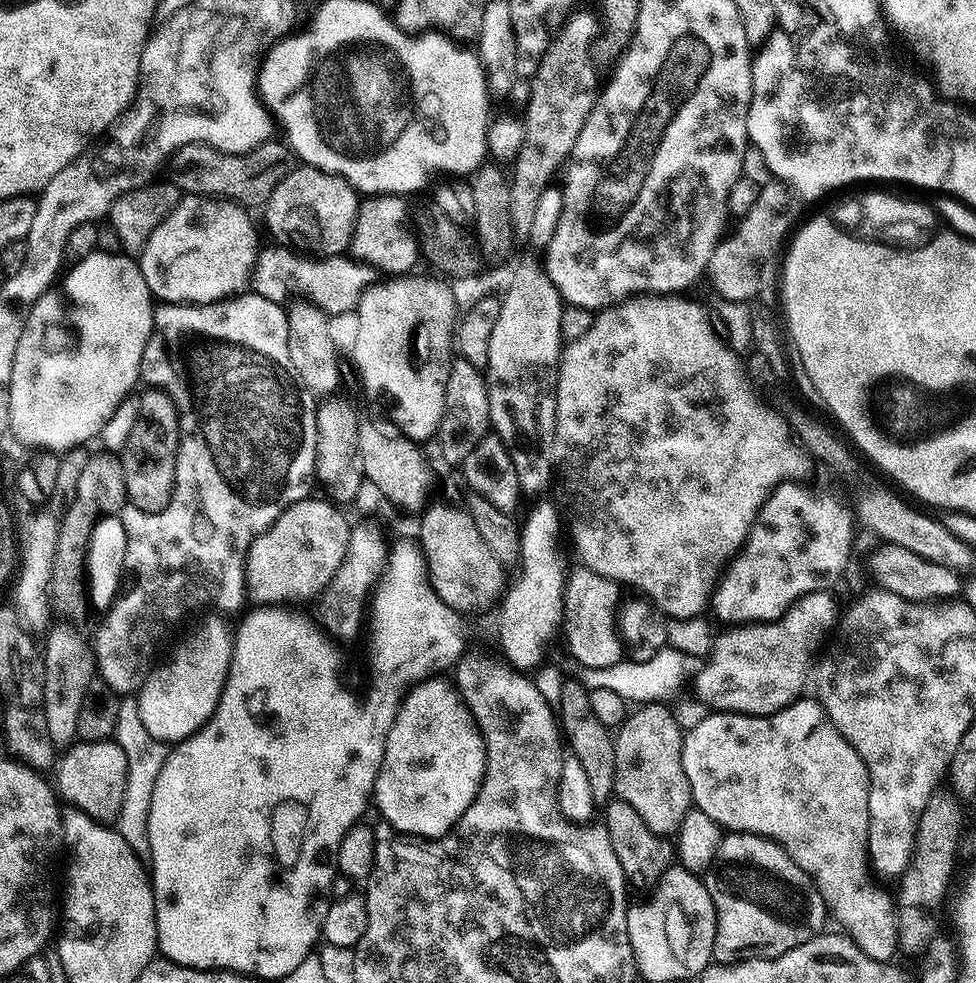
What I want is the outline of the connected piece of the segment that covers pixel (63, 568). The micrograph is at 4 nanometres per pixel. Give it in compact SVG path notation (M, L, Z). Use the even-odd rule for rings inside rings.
M107 450L93 451L88 457L86 467L76 479L76 495L62 514L56 557L52 571L52 591L50 599L52 607L61 617L80 622L87 612L90 612L88 586L85 577L87 550L90 546L94 526L101 517L115 516L126 508L126 482L122 474L122 462L119 455Z

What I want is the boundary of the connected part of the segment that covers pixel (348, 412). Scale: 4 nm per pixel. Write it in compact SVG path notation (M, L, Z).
M328 398L325 400L328 400L319 405L316 410L316 471L314 473L315 479L318 481L319 487L320 484L322 487L325 488L327 499L335 502L337 505L345 506L344 504L351 505L353 503L353 500L355 496L358 494L358 488L360 486L360 483L362 481L362 471L361 471L361 465L357 463L358 455L357 455L357 444L359 442L359 430L360 430L360 423L361 421L356 418L356 412L354 409L352 409L352 404L348 400L330 400L334 398Z

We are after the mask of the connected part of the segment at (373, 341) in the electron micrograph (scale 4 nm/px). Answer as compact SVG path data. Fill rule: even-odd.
M396 274L391 278L381 279L372 284L360 294L359 303L354 309L356 316L356 337L352 340L352 360L356 363L356 368L360 371L360 376L364 379L364 392L372 400L381 400L388 407L387 419L396 424L399 431L404 436L415 442L423 442L437 435L440 430L440 419L444 413L444 403L446 402L446 378L450 374L450 366L454 359L454 329L458 323L458 308L456 312L456 296L452 293L452 288L447 279L432 276L416 276L417 274Z

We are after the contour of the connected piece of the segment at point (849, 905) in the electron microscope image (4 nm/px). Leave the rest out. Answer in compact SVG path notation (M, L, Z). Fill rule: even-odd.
M815 698L795 700L790 706L769 716L744 716L740 712L718 711L704 715L708 716L702 717L692 729L687 729L684 732L684 745L682 746L682 770L686 770L686 778L692 787L692 802L695 808L702 810L702 814L710 814L710 818L714 818L714 822L718 822L721 829L728 832L749 832L755 836L764 836L776 844L781 844L786 850L786 854L790 854L790 858L796 865L815 882L816 889L822 894L824 907L830 913L831 919L833 916L841 924L839 927L851 936L854 943L863 952L870 954L870 958L885 962L891 961L892 955L897 955L898 952L896 909L890 892L879 888L872 881L873 873L870 871L868 854L868 771L862 758L858 758L858 750L854 750L854 746L850 746L850 742L846 742L846 738L842 738L842 734L838 734L836 727L828 721L824 707Z

